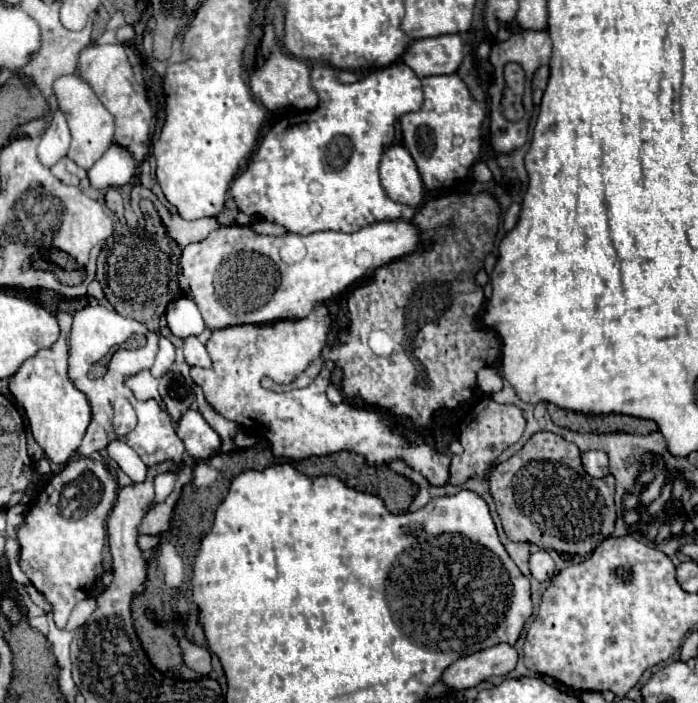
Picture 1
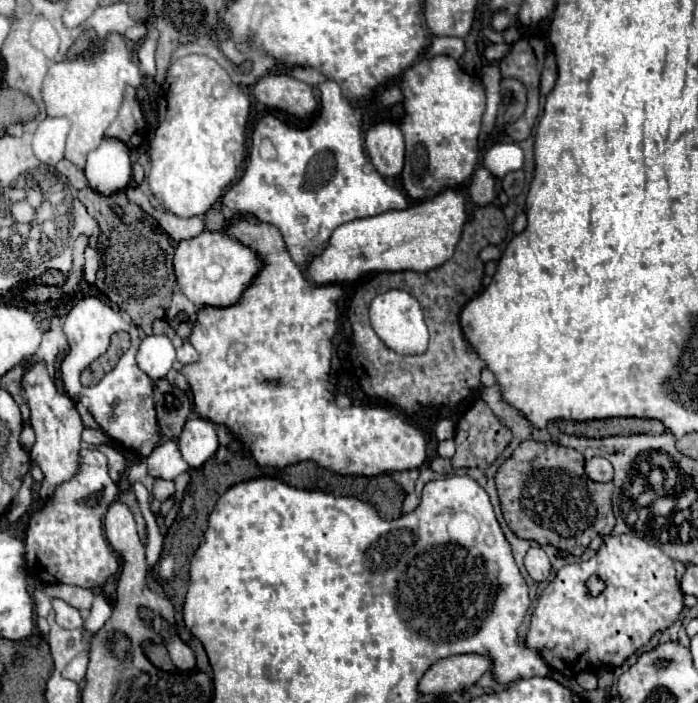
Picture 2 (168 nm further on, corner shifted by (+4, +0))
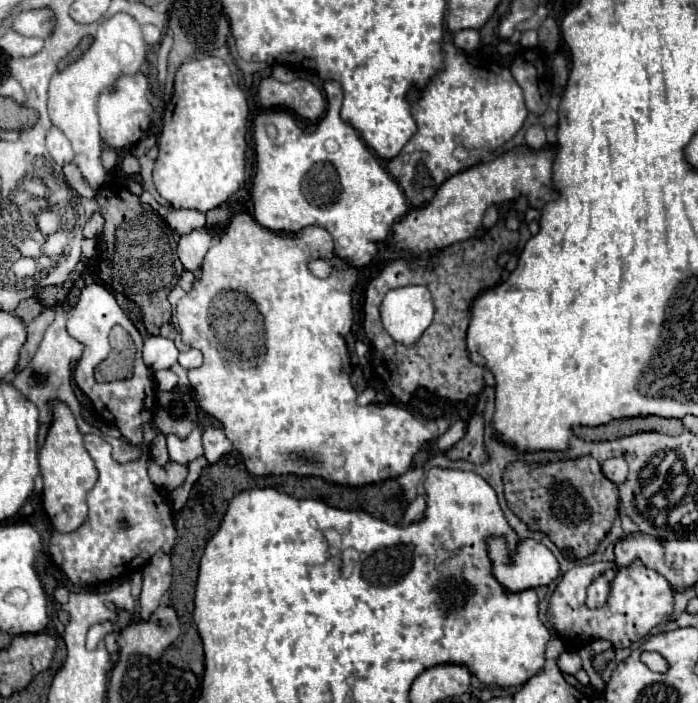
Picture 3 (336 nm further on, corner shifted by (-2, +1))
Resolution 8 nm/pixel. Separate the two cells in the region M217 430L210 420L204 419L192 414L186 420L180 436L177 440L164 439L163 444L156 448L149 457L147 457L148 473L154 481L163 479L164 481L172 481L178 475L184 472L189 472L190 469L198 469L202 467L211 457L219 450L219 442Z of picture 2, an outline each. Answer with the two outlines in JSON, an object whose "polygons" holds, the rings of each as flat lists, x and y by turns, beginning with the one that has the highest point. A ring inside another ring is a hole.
{"polygons":[[[192,414,186,420,177,445,191,469,202,467,219,450,217,430,210,420]],[[164,439,163,444,160,444,160,447,156,448,147,458,148,473,154,481,160,479,172,481,181,473,189,472,191,469,182,458,177,440]]]}

